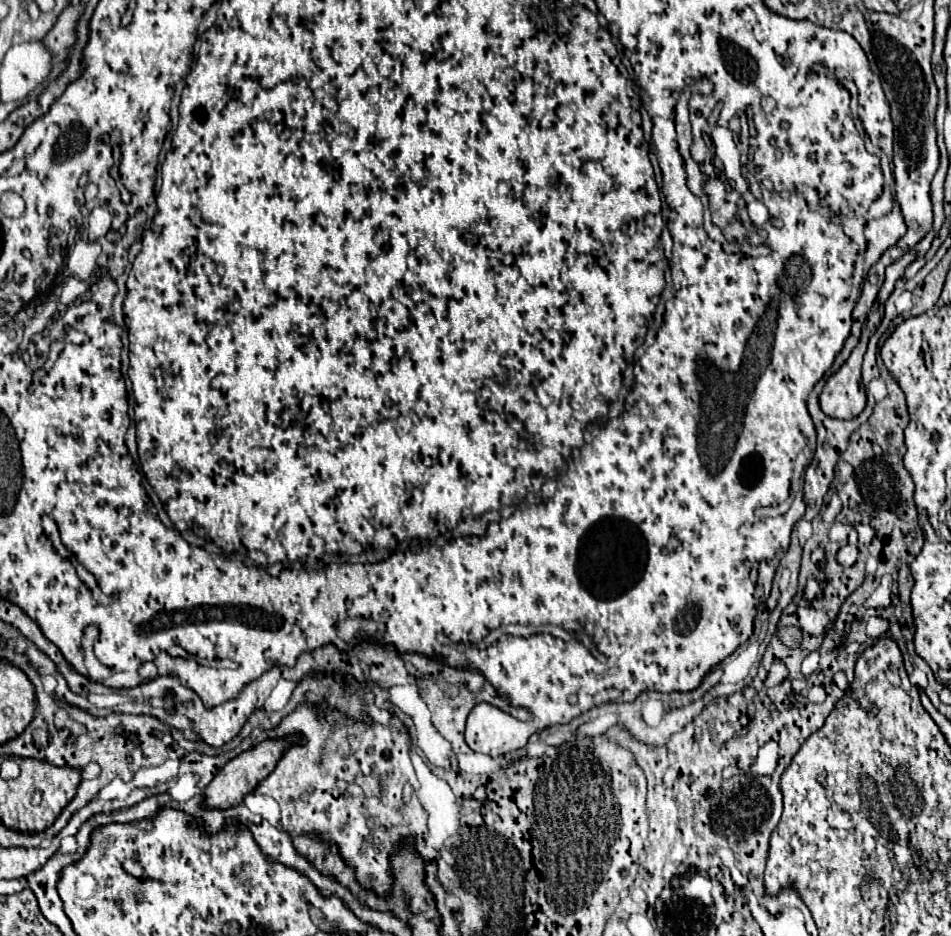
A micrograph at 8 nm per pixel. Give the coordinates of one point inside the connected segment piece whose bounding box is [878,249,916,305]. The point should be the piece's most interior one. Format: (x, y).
(893, 272)

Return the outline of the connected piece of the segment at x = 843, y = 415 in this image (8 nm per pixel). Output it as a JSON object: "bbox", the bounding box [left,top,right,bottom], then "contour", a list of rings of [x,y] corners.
{"bbox":[820,325,874,419],"contour":[[[866,325],[862,329],[862,337],[856,345],[856,349],[852,351],[852,355],[848,357],[848,361],[840,367],[838,373],[834,373],[822,393],[820,393],[820,409],[834,419],[852,419],[858,417],[864,407],[866,407],[866,391],[860,379],[860,367],[862,367],[862,359],[866,353],[866,345],[868,345],[868,337],[872,333],[874,327]]]}

